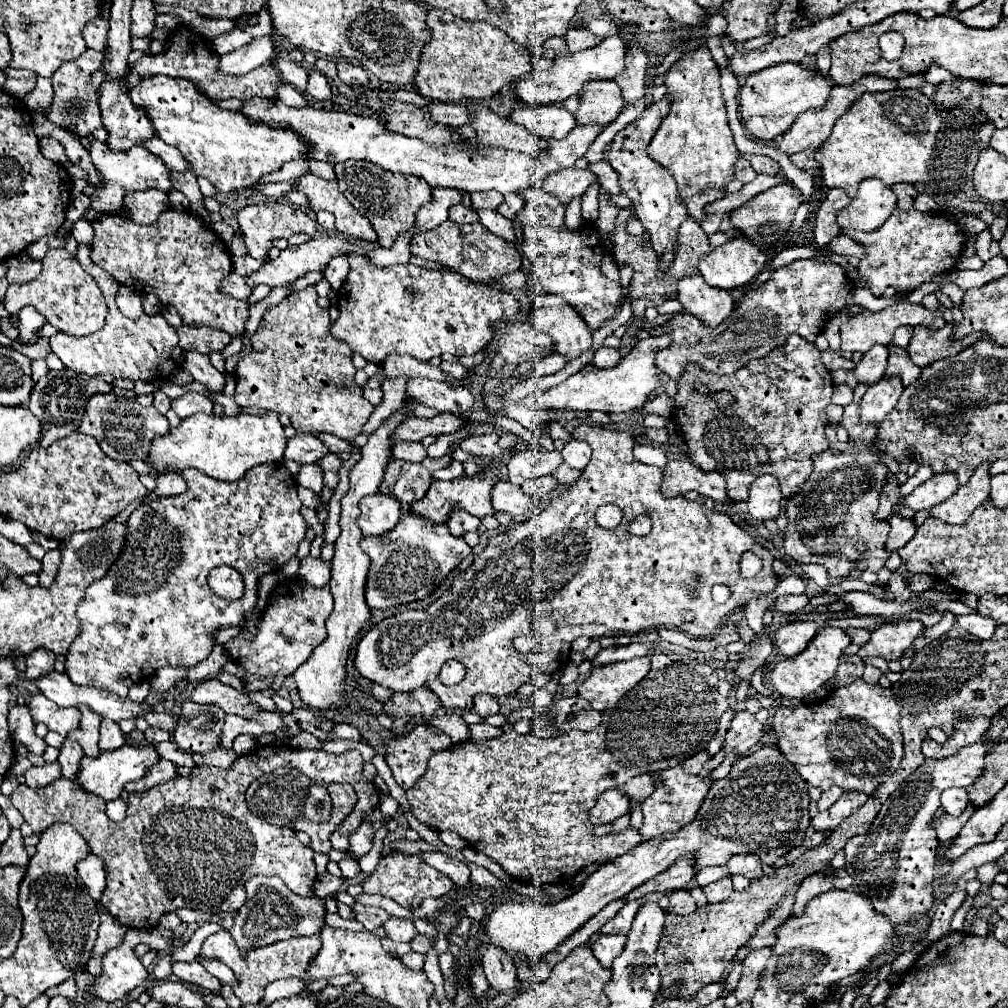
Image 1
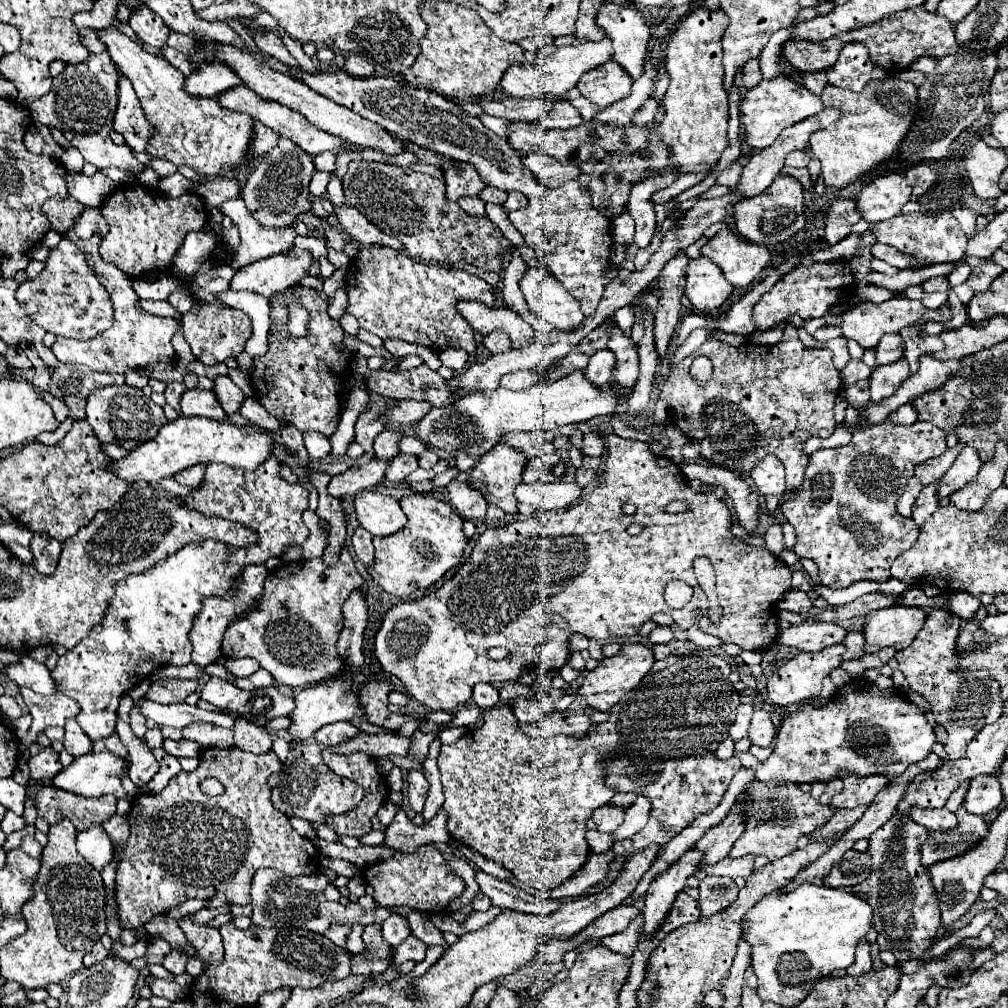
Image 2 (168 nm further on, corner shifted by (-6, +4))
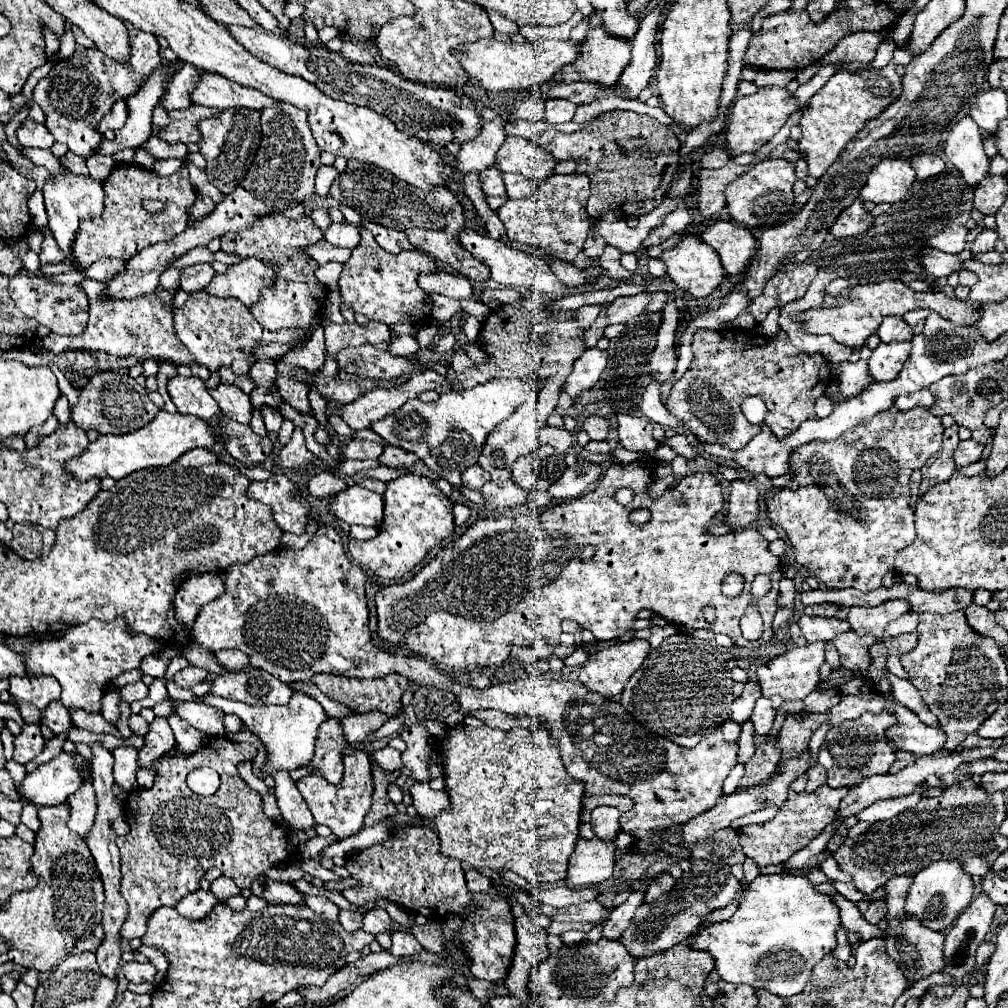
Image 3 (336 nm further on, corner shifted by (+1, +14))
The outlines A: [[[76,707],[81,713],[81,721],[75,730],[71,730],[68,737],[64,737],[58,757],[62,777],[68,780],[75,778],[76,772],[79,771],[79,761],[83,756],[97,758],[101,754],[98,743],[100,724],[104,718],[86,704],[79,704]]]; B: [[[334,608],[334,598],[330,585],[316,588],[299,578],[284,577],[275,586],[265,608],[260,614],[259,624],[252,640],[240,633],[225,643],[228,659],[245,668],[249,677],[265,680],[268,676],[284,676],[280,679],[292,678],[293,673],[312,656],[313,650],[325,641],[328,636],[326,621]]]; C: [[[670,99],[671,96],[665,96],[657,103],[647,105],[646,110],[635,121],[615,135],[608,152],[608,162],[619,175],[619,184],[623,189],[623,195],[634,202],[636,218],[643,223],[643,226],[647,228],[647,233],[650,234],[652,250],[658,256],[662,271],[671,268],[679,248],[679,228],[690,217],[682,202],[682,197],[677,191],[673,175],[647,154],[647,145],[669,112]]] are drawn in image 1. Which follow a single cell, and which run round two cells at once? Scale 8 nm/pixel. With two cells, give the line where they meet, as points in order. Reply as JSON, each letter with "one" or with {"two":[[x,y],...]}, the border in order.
{"A":{"two":[[68,737],[71,736],[86,755]]},"B":"one","C":"one"}

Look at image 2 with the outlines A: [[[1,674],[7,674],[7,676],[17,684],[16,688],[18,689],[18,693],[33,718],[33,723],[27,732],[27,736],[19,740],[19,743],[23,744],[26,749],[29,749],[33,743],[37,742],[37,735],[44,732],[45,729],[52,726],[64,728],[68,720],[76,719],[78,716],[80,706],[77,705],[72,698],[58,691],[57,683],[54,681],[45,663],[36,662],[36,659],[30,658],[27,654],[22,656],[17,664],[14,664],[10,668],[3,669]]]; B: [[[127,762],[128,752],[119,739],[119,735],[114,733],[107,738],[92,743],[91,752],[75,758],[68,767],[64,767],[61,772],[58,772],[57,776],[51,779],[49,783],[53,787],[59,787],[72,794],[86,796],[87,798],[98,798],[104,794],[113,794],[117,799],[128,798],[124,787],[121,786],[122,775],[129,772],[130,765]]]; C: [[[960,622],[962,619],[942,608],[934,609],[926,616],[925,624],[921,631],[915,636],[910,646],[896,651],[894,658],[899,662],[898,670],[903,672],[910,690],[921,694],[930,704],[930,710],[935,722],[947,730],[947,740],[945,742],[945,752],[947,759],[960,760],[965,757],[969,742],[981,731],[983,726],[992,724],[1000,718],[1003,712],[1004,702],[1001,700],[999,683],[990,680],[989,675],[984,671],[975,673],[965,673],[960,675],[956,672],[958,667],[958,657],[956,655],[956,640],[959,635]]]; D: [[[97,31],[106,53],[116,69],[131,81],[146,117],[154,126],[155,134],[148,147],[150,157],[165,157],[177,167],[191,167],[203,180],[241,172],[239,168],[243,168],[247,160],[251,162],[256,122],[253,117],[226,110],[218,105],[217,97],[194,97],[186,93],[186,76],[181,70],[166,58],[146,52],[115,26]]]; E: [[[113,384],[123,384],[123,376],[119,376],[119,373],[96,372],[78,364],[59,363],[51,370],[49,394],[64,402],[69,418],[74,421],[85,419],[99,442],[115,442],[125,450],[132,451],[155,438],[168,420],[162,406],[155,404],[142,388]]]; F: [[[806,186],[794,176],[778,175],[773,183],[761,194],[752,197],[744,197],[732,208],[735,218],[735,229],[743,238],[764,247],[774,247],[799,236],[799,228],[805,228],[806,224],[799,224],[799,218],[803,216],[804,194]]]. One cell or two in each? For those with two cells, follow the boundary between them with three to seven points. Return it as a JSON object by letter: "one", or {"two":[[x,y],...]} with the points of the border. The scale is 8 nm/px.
{"A":{"two":[[17,688],[26,686],[42,695],[58,692]]},"B":{"two":[[92,751],[108,750],[118,756],[127,757]]},"C":"one","D":"one","E":{"two":[[114,385],[98,387],[86,399],[85,418]]},"F":"one"}

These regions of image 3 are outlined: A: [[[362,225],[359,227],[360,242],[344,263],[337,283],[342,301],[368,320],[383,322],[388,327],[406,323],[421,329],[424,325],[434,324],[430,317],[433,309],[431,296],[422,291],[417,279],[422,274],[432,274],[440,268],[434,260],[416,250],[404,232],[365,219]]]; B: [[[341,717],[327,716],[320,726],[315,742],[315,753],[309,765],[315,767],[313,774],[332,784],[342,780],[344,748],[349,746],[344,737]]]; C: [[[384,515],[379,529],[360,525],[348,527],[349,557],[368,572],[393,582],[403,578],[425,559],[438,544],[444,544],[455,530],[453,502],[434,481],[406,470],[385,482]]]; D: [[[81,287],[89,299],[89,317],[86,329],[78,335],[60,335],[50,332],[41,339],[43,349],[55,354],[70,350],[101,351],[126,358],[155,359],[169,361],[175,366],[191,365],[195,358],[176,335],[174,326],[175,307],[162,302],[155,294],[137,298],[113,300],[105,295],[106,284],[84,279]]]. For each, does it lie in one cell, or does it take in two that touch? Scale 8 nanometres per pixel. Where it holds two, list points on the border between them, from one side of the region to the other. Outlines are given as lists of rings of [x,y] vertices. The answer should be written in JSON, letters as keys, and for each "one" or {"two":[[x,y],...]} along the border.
{"A":{"two":[[362,227],[373,236],[382,248],[390,253],[415,250]]},"B":"one","C":{"two":[[378,529],[373,537],[365,540],[350,539]]},"D":"one"}

